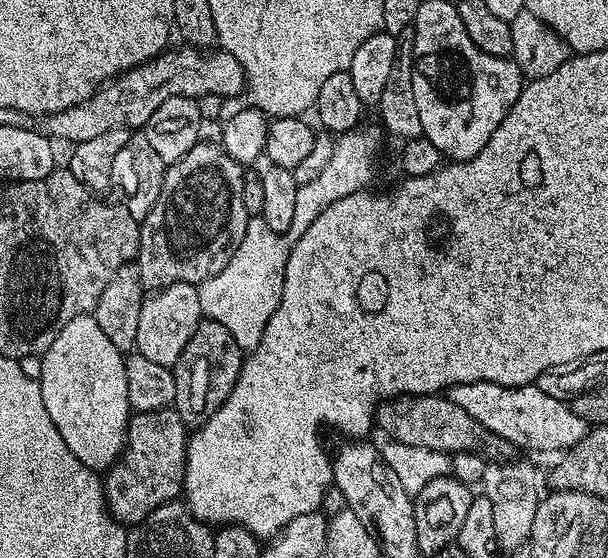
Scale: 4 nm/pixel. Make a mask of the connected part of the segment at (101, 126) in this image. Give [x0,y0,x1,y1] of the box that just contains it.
[37,47,247,146]

